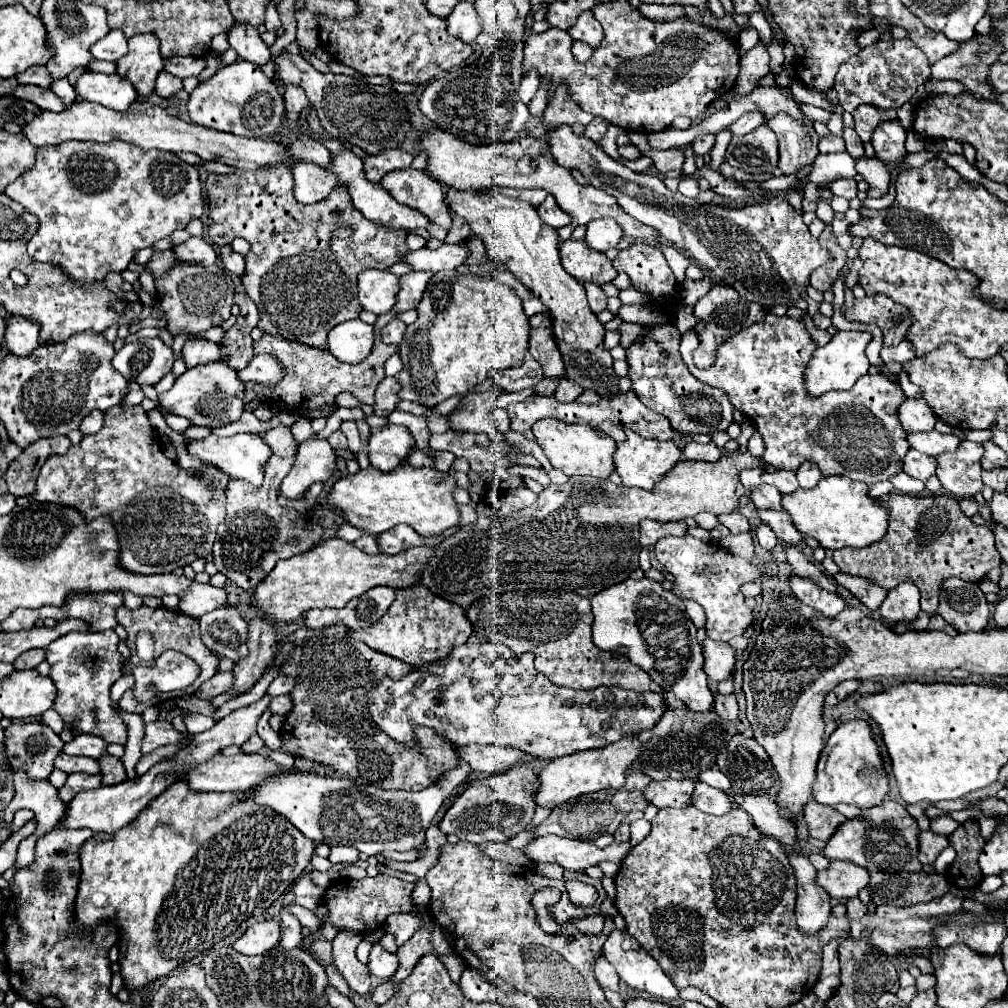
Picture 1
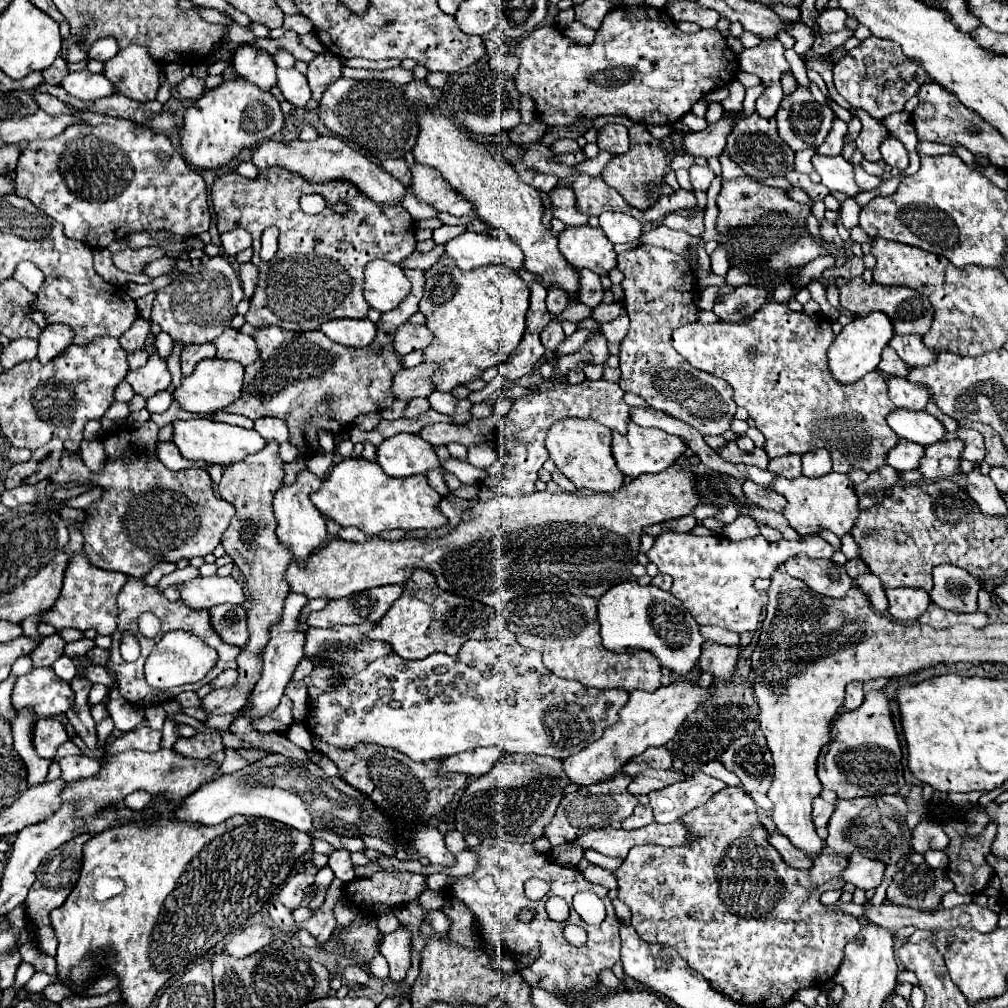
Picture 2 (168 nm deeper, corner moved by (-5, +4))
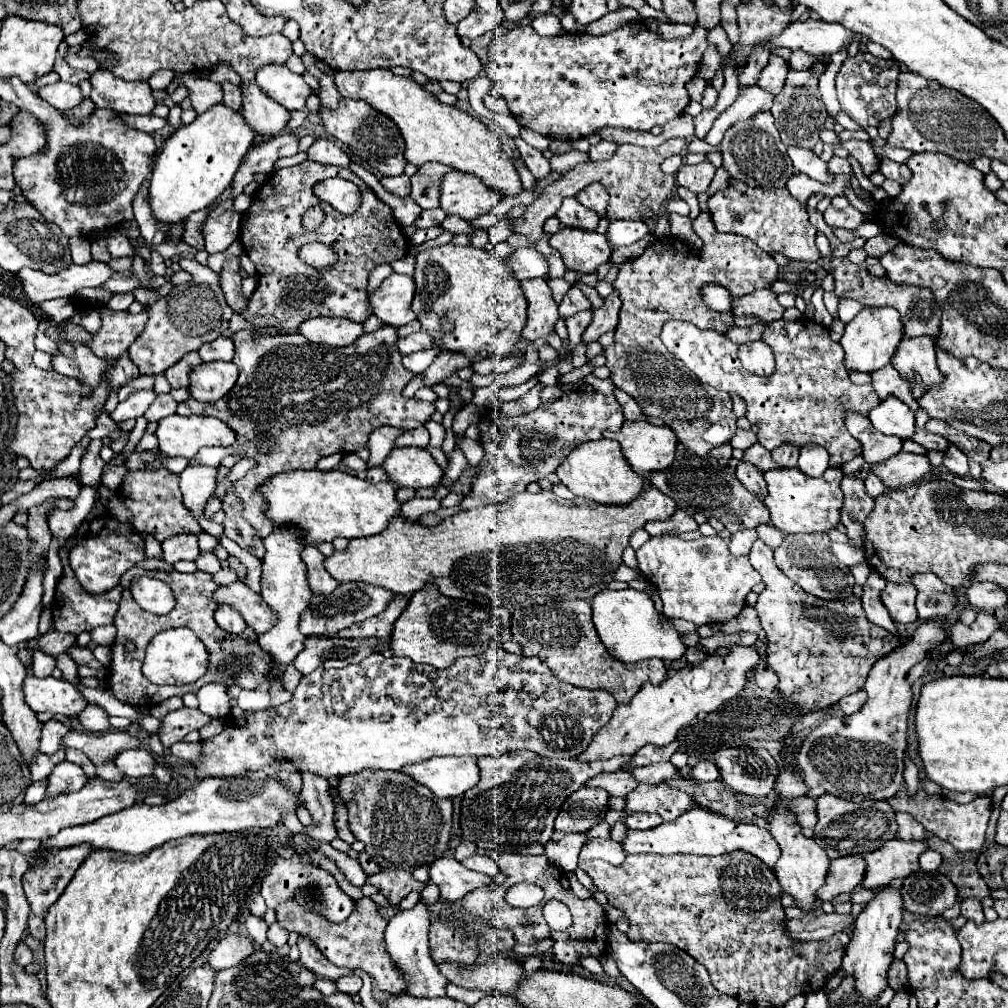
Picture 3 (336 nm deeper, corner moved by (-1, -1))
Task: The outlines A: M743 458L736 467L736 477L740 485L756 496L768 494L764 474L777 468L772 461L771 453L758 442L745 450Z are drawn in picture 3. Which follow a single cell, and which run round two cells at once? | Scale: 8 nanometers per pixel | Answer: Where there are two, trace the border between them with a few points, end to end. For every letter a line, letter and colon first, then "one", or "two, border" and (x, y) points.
A: two, border (740, 462), (744, 461), (754, 465), (763, 474)

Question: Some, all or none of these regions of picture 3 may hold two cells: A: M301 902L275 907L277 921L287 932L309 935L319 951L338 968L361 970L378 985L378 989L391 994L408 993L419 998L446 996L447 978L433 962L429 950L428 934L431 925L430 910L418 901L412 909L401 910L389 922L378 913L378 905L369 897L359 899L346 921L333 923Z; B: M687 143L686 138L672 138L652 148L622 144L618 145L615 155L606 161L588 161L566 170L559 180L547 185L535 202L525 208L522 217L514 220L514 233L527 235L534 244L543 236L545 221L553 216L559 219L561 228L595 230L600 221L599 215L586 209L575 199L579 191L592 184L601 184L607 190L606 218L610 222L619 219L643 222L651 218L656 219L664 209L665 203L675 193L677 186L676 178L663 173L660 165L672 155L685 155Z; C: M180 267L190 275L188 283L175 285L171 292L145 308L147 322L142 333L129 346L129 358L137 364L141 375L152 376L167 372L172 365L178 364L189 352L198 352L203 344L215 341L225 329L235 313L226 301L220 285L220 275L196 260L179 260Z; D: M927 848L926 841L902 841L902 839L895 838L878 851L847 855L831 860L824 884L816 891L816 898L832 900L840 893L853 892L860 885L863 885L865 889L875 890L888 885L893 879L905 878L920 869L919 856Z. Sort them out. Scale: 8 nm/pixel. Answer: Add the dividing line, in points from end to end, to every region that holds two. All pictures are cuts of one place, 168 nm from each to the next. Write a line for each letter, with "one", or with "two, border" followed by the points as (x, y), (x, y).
A: two, border (388, 922), (383, 933), (386, 953), (395, 967), (395, 971), (403, 981), (404, 991)
B: two, border (574, 196), (566, 196), (561, 201), (554, 215)
C: one
D: two, border (862, 854), (865, 865), (861, 880), (862, 884)

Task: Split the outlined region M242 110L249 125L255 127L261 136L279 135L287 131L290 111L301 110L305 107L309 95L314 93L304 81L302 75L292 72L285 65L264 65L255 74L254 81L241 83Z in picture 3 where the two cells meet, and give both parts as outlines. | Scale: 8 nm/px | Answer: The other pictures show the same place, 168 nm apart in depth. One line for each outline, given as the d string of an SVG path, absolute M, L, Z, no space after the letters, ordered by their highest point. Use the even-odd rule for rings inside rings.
M264 65L255 74L254 81L289 112L303 109L309 95L314 93L302 75L292 72L285 65Z
M255 81L241 83L240 88L244 116L257 134L275 136L287 131L290 120L288 109L271 99Z

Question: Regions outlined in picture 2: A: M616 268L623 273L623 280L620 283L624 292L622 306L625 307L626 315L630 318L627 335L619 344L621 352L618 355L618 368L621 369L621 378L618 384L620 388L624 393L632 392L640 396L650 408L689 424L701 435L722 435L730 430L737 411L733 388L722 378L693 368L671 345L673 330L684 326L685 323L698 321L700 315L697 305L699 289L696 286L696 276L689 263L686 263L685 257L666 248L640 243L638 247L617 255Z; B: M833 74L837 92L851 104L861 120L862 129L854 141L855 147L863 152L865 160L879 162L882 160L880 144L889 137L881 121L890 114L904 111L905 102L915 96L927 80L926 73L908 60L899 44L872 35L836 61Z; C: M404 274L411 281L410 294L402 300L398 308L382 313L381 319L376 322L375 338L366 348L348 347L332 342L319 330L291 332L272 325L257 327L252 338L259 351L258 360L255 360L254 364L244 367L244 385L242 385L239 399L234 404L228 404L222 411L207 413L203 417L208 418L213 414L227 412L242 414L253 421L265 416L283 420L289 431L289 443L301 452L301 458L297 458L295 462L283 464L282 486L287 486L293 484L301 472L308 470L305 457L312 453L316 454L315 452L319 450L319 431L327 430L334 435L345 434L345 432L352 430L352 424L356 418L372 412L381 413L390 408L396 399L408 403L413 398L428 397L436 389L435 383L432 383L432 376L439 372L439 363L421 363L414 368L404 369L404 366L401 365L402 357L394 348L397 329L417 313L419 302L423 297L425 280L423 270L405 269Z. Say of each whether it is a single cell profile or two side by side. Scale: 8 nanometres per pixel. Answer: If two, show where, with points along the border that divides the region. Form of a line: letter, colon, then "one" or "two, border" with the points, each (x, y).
A: one
B: two, border (854, 109), (862, 108), (880, 121)
C: two, border (404, 369), (393, 378), (391, 385), (392, 394), (396, 398)

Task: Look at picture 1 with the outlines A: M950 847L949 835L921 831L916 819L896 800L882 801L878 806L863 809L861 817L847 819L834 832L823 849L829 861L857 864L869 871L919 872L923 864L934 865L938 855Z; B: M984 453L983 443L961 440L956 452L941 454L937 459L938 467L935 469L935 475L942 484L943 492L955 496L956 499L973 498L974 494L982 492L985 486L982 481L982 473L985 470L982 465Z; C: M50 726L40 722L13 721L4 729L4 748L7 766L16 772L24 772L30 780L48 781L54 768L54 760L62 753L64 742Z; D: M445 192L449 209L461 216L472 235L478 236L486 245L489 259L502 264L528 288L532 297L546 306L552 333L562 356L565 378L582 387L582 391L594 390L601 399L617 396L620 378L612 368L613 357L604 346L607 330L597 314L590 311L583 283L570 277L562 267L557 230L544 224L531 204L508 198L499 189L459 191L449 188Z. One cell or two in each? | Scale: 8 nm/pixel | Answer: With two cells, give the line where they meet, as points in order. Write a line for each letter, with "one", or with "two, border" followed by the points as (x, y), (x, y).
A: two, border (920, 830), (917, 859), (922, 864)
B: one
C: one
D: one

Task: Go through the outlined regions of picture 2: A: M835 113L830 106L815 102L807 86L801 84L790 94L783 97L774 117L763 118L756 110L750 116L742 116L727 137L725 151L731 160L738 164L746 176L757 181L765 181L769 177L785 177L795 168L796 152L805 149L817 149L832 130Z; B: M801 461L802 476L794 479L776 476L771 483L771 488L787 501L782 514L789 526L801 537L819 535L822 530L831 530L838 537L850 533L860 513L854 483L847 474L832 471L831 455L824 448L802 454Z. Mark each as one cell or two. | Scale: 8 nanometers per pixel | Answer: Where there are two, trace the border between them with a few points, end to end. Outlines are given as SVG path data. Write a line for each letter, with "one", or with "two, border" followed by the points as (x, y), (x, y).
A: two, border (774, 117), (778, 135), (795, 153)
B: two, border (832, 471), (818, 477), (802, 475)

